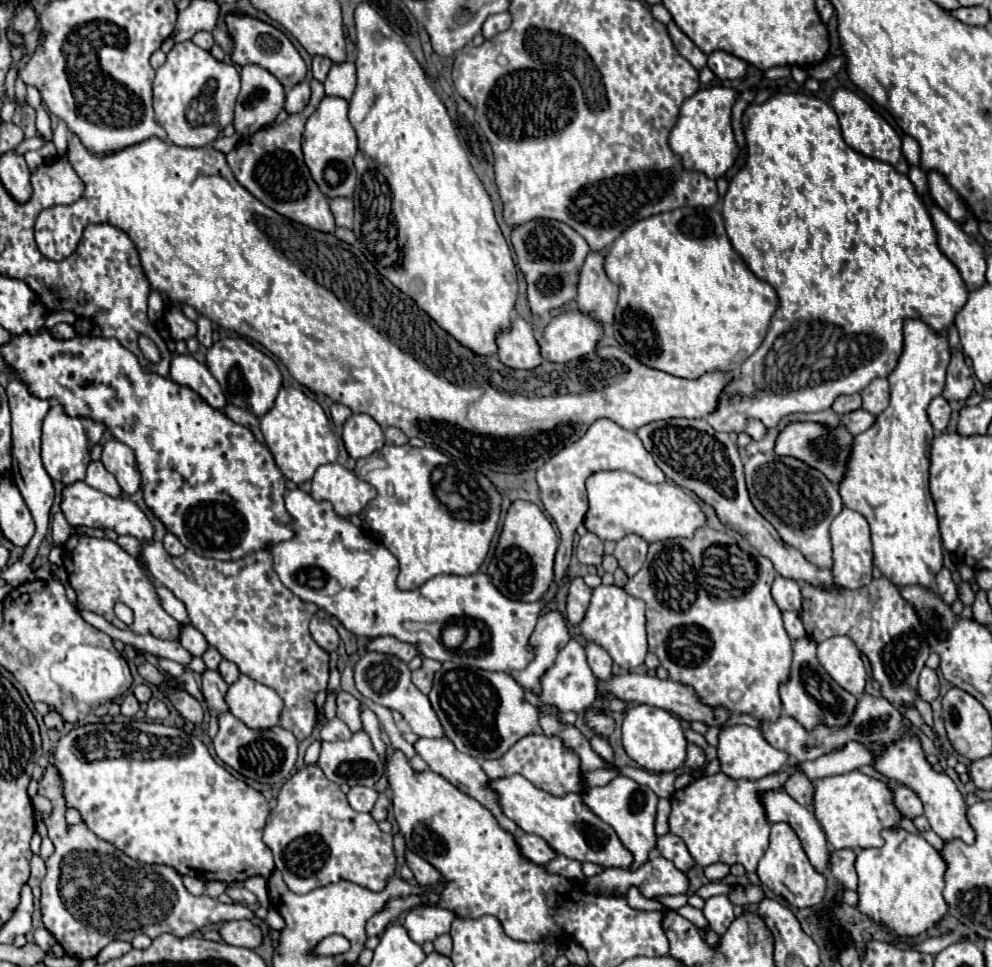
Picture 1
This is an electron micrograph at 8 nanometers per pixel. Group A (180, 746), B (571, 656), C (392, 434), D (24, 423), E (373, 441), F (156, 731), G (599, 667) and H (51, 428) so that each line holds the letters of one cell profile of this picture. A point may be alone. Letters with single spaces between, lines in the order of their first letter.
A F
B
C
D
E
G
H

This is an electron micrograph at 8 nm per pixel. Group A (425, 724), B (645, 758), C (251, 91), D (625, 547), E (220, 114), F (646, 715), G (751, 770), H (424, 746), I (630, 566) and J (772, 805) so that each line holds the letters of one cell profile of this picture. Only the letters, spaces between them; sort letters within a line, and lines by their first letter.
A
B F
C
D I
E
G
H
J

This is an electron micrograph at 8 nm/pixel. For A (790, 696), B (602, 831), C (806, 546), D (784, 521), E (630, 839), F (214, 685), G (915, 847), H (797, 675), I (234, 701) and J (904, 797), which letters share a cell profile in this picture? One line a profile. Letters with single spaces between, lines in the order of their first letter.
A H
B
C D
E
F
G
I
J

